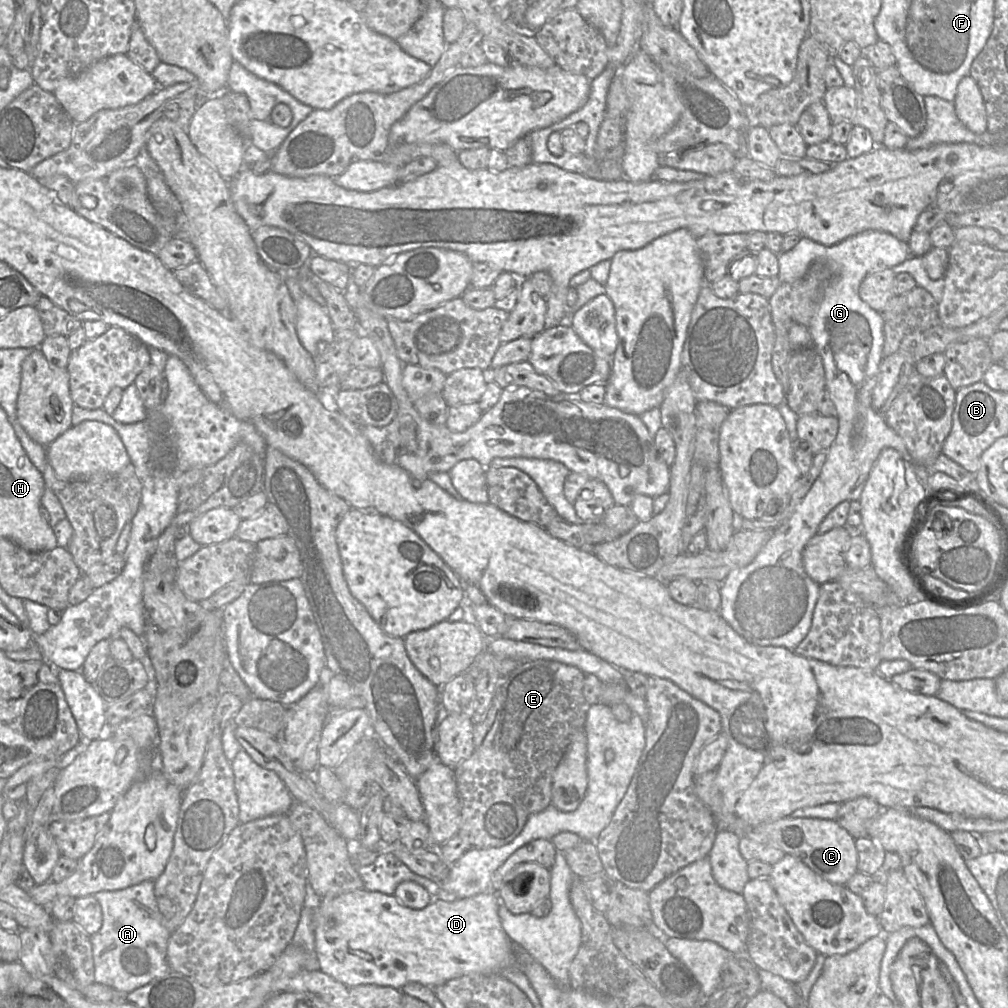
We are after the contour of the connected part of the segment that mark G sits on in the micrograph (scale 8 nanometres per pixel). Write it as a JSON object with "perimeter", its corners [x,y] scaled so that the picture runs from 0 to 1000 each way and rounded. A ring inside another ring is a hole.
{"perimeter":[[[869,228],[851,231],[825,244],[818,244],[804,236],[796,235],[786,247],[772,252],[773,271],[771,275],[775,281],[785,281],[796,276],[810,259],[820,260],[829,270],[829,274],[816,290],[803,326],[807,344],[815,354],[819,387],[829,404],[832,424],[829,435],[821,445],[821,452],[813,471],[796,497],[790,501],[783,515],[768,525],[767,532],[755,544],[745,559],[739,563],[726,565],[714,578],[715,599],[713,609],[733,630],[746,639],[779,642],[787,646],[800,632],[805,622],[813,581],[798,565],[796,548],[800,540],[812,529],[812,523],[815,516],[834,499],[834,496],[851,497],[853,495],[863,467],[876,445],[886,444],[897,453],[902,454],[900,443],[895,435],[880,422],[877,413],[865,405],[865,389],[869,383],[873,362],[877,355],[877,316],[873,310],[865,307],[853,296],[852,285],[856,277],[862,272],[885,267],[895,262],[903,254],[904,251],[899,240],[892,238],[885,232]]]}

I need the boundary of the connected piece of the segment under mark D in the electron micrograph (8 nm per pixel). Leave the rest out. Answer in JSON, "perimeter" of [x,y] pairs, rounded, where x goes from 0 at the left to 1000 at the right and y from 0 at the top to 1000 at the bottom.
{"perimeter":[[[357,882],[341,886],[328,892],[318,892],[317,898],[311,905],[311,924],[313,930],[313,946],[316,953],[317,962],[330,971],[349,980],[356,977],[375,977],[398,981],[405,975],[416,975],[427,980],[432,980],[441,974],[464,966],[497,966],[506,959],[514,959],[512,939],[498,920],[494,901],[497,894],[490,885],[483,884],[468,890],[441,894],[434,892],[420,902],[412,903],[400,899],[391,888],[383,888],[375,884]]]}

